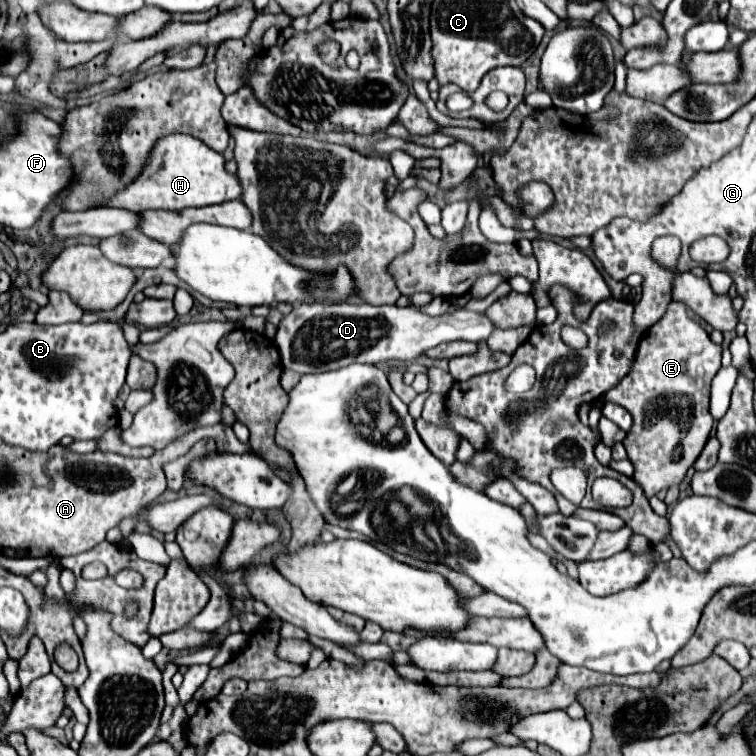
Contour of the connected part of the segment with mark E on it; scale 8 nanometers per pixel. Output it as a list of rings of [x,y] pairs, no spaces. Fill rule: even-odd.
[[[672,301],[666,309],[666,315],[644,333],[634,369],[626,375],[626,379],[610,389],[610,393],[604,395],[606,403],[612,401],[626,407],[634,419],[634,425],[622,443],[628,451],[628,459],[636,469],[634,479],[642,485],[648,497],[656,495],[660,489],[678,485],[704,449],[704,443],[714,423],[710,415],[710,383],[720,369],[720,353],[722,347],[712,343],[708,333],[690,317],[688,309],[682,303]]]

